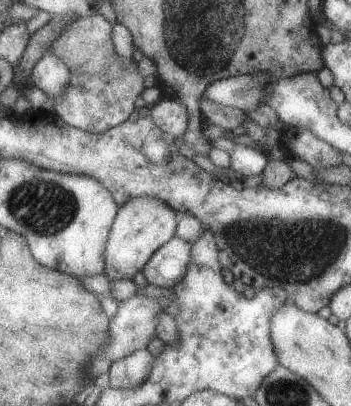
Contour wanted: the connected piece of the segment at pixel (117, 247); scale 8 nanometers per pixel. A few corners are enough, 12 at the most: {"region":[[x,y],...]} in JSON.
{"region":[[151,195],[122,207],[106,274],[132,280],[177,237],[180,213]]}

